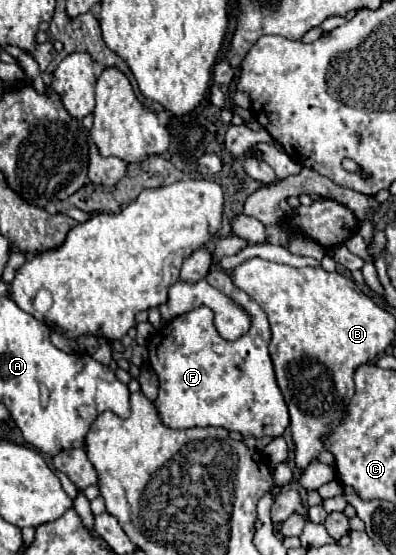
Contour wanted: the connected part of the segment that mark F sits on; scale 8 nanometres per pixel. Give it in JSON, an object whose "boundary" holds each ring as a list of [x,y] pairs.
{"boundary":[[[211,270],[207,282],[241,304],[253,324],[247,334],[229,342],[215,330],[213,312],[207,306],[199,306],[161,328],[153,336],[155,352],[151,352],[151,366],[159,378],[159,396],[155,400],[159,416],[165,426],[175,430],[219,426],[253,438],[283,436],[289,426],[289,414],[269,358],[271,328],[267,314],[251,296],[235,288],[231,276],[223,270]]]}

